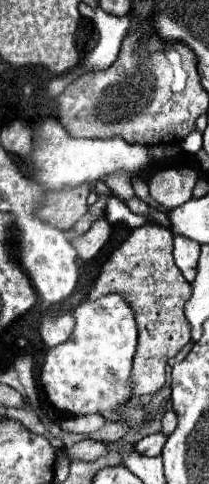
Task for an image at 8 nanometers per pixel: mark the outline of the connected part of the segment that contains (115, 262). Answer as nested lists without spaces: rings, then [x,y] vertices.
[[[155,222],[132,229],[125,242],[122,242],[119,248],[115,248],[113,254],[101,264],[101,270],[99,270],[97,278],[89,286],[85,302],[97,300],[105,294],[121,294],[125,298],[125,302],[129,302],[133,312],[135,312],[137,330],[139,330],[139,344],[137,344],[137,352],[135,352],[135,358],[133,358],[133,374],[131,374],[133,394],[141,396],[141,394],[159,392],[165,384],[167,360],[173,358],[191,340],[191,326],[187,324],[187,318],[185,318],[185,312],[183,312],[183,306],[185,306],[185,302],[191,294],[191,284],[183,278],[181,270],[175,264],[173,232]]]

